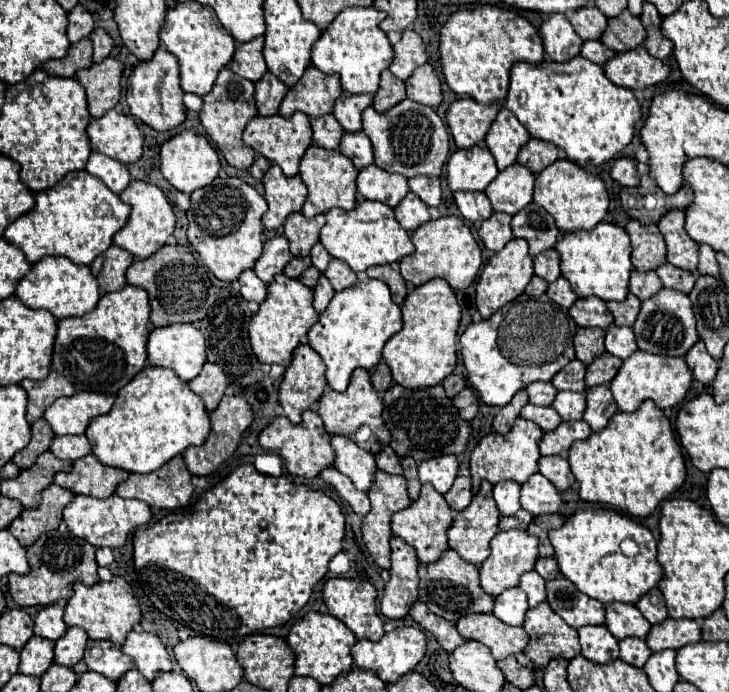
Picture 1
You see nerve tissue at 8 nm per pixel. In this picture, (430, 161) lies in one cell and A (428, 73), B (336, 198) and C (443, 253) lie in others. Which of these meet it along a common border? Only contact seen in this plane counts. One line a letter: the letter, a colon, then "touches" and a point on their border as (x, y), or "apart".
A: touches (420, 103)
B: apart
C: apart

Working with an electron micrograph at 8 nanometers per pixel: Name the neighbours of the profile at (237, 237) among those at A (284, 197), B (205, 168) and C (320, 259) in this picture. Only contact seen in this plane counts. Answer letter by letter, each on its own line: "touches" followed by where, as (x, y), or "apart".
A: touches (265, 212)
B: touches (204, 187)
C: apart

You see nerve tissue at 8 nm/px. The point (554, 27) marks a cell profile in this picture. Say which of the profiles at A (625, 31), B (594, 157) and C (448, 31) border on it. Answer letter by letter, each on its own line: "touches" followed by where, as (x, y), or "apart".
A: apart
B: touches (562, 61)
C: touches (543, 44)

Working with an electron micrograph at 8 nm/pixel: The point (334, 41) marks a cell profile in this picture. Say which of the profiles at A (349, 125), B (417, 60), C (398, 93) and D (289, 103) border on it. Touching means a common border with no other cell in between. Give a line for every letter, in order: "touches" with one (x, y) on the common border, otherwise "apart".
A: touches (357, 93)
B: touches (394, 56)
C: touches (379, 80)
D: touches (329, 74)

